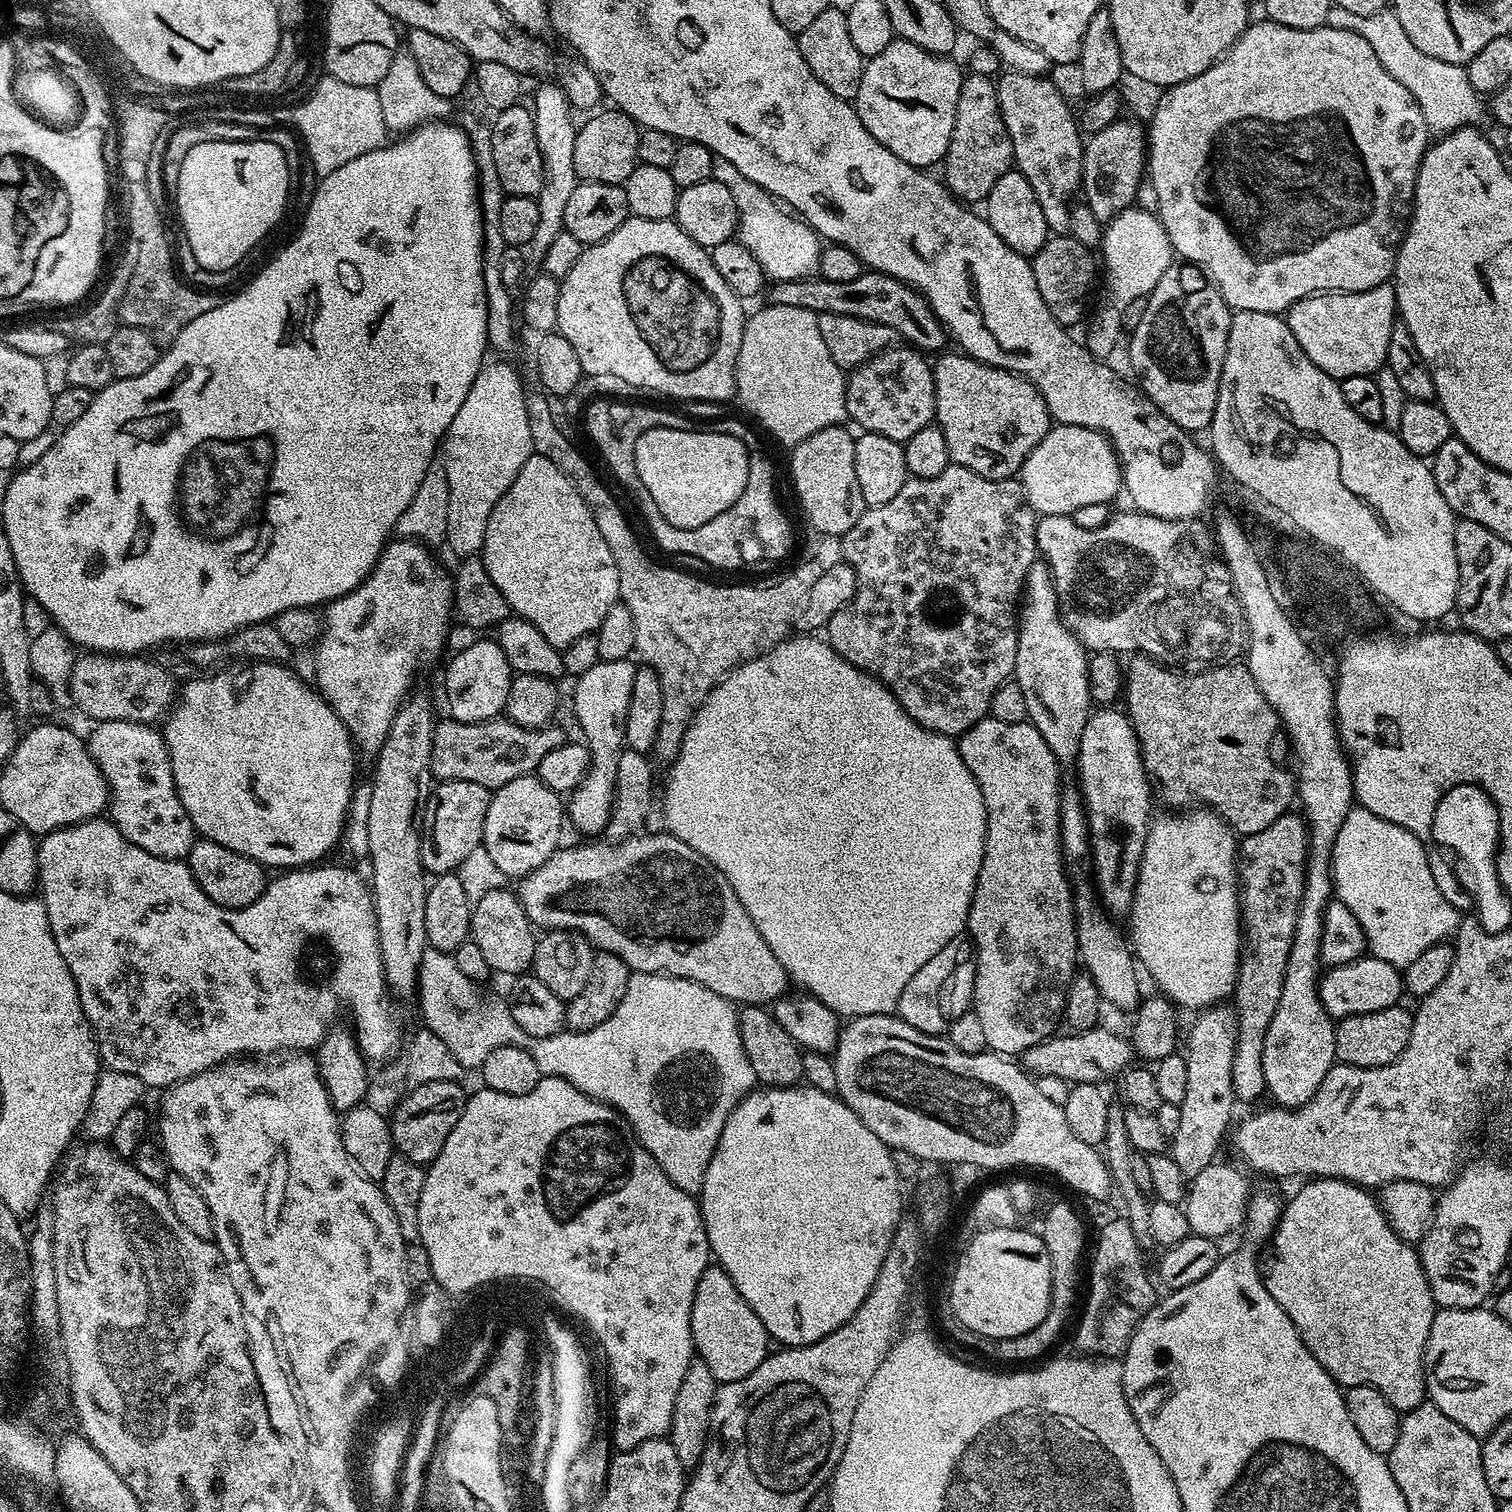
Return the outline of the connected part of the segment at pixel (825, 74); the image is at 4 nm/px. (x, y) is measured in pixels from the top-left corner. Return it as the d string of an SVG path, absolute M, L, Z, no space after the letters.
M836 6L822 10L822 14L818 14L818 18L814 18L814 22L810 22L810 26L798 34L798 43L802 58L806 58L806 66L810 66L814 78L818 78L818 82L822 82L830 94L849 102L855 101L858 86L862 86L866 57L858 54L854 41L850 38L847 11Z

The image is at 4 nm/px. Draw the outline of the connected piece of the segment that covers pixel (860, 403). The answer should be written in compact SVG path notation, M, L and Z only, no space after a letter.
M893 346L871 356L865 364L847 373L847 419L865 432L880 432L886 438L901 442L914 438L918 430L936 419L936 383L933 365L923 351L912 346Z

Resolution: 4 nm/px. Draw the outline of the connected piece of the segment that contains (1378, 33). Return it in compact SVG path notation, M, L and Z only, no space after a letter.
M1332 7L1328 11L1327 27L1350 30L1358 34L1358 38L1366 38L1378 62L1386 66L1386 70L1410 90L1414 102L1418 102L1418 110L1422 110L1422 118L1429 129L1436 134L1456 132L1459 128L1475 125L1480 116L1481 97L1470 86L1468 69L1465 65L1454 62L1442 62L1442 58L1430 58L1430 54L1418 50L1414 42L1410 42L1406 30L1402 30L1402 22L1398 22L1395 11L1385 10L1378 14L1354 14L1350 10Z

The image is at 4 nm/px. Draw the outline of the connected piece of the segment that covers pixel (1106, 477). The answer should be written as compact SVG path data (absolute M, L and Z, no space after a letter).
M1056 424L1049 427L1048 433L1020 467L1018 479L1024 486L1024 497L1040 516L1072 516L1082 506L1108 504L1122 492L1122 465L1111 440L1103 432L1093 428L1083 428L1073 424Z

